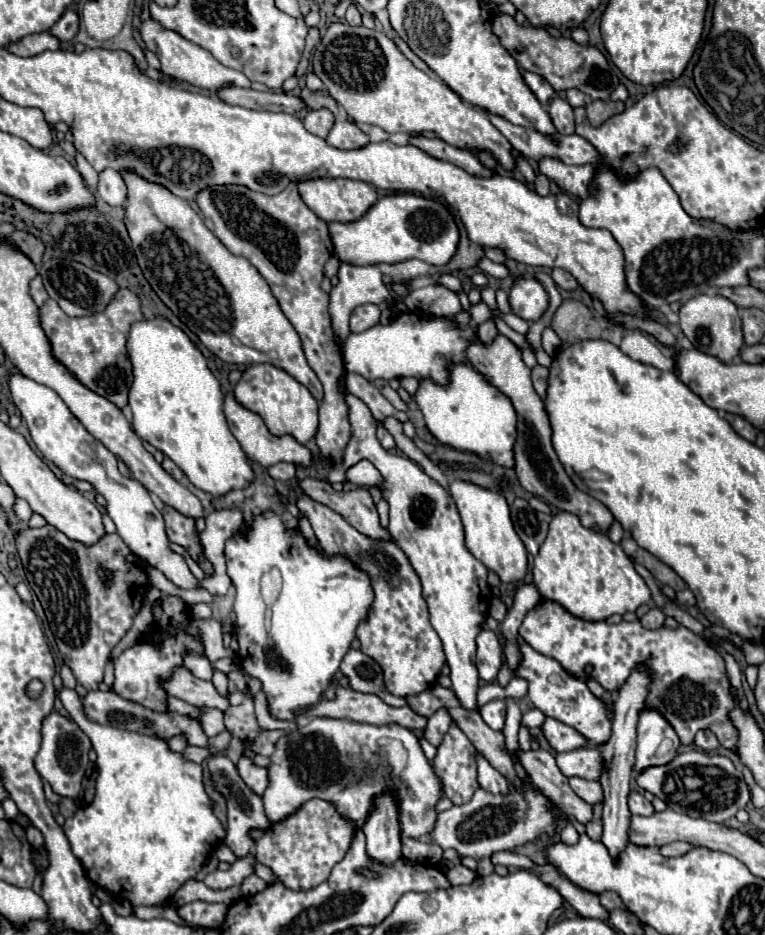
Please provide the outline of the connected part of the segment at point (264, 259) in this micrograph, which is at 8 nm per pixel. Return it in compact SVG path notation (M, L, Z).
M294 182L274 196L266 196L262 192L254 192L236 184L212 186L196 194L196 204L200 212L214 222L214 236L232 254L244 256L262 274L272 294L276 296L284 316L298 332L308 366L316 372L324 386L324 400L320 404L320 426L316 434L320 456L340 456L342 460L344 444L348 444L350 436L348 406L338 388L338 380L344 372L344 362L340 346L336 344L332 334L328 294L320 288L320 282L324 278L324 264L332 256L320 236L320 232L328 232L326 222L320 220L304 204Z

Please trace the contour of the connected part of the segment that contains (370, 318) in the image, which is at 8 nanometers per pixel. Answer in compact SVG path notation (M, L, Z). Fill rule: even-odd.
M362 304L350 316L350 330L364 332L364 330L376 326L378 320L380 320L380 308L376 304Z

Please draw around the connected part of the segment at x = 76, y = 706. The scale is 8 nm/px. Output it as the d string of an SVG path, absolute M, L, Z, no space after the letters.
M58 674L54 676L54 688L62 706L92 740L92 746L98 754L96 798L92 804L78 808L78 812L72 818L66 818L64 824L64 834L74 856L82 862L88 878L108 890L112 898L130 900L134 906L160 906L170 902L174 892L188 878L194 878L198 874L212 848L220 846L226 836L224 826L212 812L214 802L206 794L202 766L186 760L180 752L172 752L168 748L168 742L158 736L88 724L88 720L80 716L80 698L76 690L64 688Z

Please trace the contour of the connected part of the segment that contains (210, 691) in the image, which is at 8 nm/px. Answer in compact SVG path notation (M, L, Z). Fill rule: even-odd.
M176 668L174 676L164 682L164 688L170 696L182 698L188 704L194 706L208 706L208 708L218 708L218 710L228 710L230 700L228 696L222 696L216 692L216 688L210 682L198 680L190 670L186 668Z

